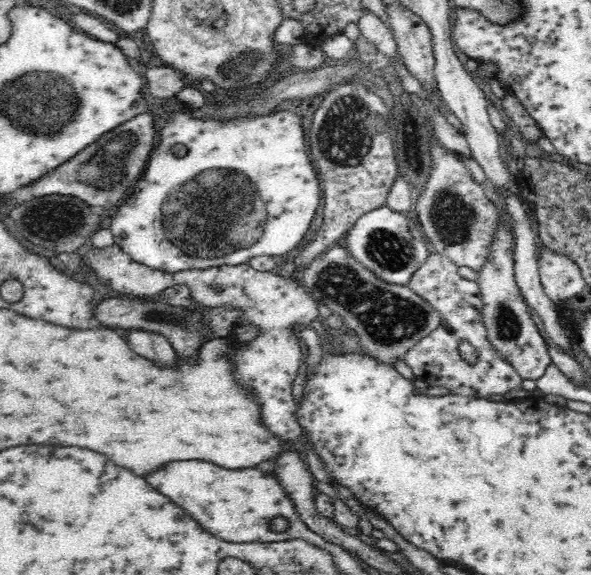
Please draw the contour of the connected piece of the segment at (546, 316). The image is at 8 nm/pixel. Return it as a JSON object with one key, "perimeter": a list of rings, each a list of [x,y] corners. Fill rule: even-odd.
{"perimeter":[[[514,195],[506,197],[505,208],[507,208],[507,212],[509,212],[515,224],[514,260],[516,264],[514,264],[514,274],[517,285],[520,287],[525,301],[537,319],[540,320],[540,325],[548,340],[560,347],[562,351],[572,350],[574,348],[574,337],[568,336],[567,330],[560,324],[558,304],[550,300],[550,297],[545,293],[545,287],[540,282],[539,265],[536,264],[536,258],[534,257],[534,234],[530,229],[528,216],[522,208],[522,198],[514,197]]]}

